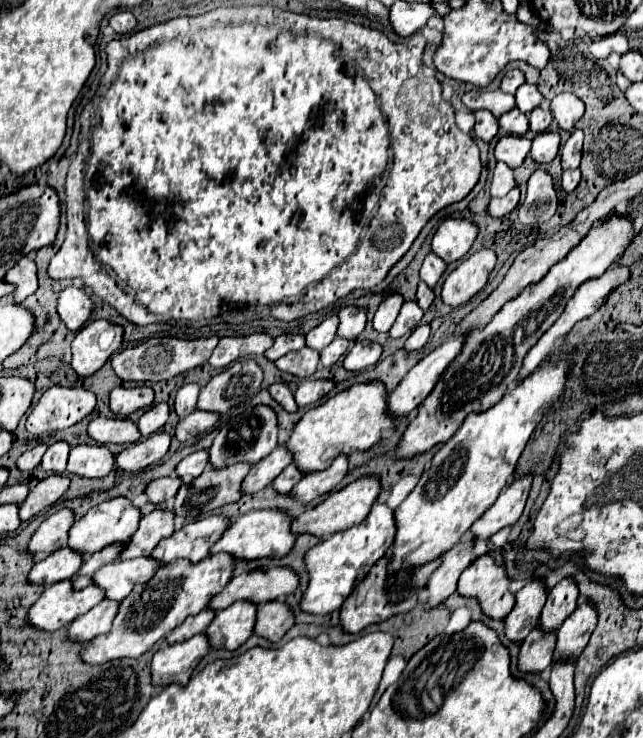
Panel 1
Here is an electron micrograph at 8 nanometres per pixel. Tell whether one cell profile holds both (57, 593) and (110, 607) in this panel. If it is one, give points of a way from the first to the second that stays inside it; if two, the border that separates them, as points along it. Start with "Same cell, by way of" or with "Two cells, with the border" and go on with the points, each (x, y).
Two cells, with the border (66, 628), (71, 624), (71, 621), (74, 621), (78, 616), (82, 616), (82, 614), (86, 614), (96, 604), (105, 599)

